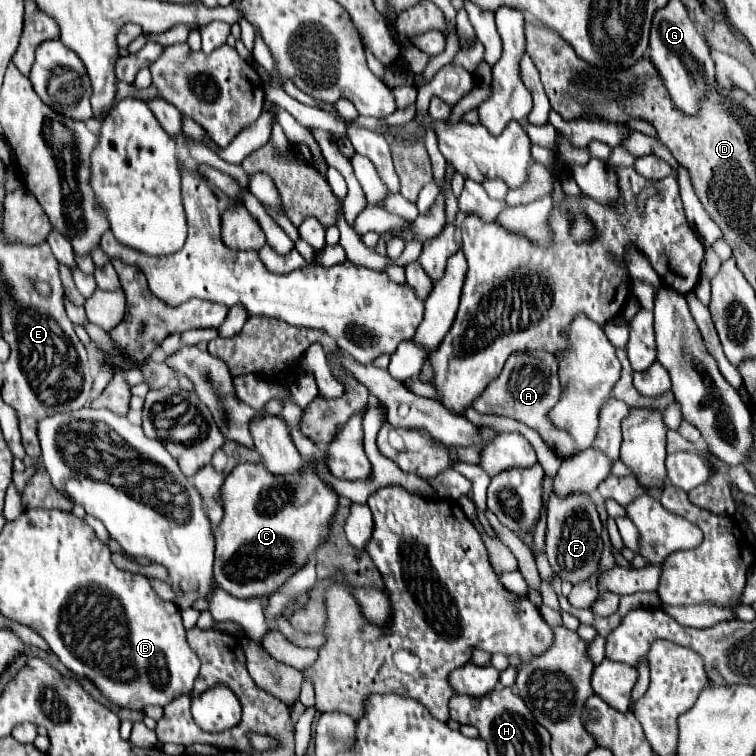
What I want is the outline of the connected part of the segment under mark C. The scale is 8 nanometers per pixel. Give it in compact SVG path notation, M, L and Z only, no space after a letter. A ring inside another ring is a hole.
M242 462L228 476L222 486L224 518L214 530L216 560L214 580L234 598L270 596L286 580L290 580L302 566L306 566L310 554L314 554L330 536L332 518L338 508L338 494L316 472L314 464L304 464L298 474L270 474L262 462Z

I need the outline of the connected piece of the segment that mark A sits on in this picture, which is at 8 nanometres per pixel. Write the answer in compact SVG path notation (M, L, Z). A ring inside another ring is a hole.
M514 352L506 364L502 374L486 386L486 390L476 398L472 408L480 414L496 414L496 416L510 416L518 422L524 422L526 426L534 428L546 444L560 456L570 458L576 454L576 446L570 440L568 434L562 430L554 430L554 426L548 422L550 408L558 402L560 388L558 388L558 364L554 354L550 352Z

